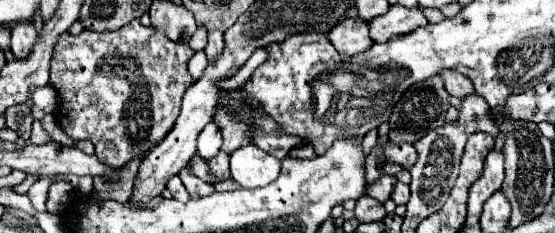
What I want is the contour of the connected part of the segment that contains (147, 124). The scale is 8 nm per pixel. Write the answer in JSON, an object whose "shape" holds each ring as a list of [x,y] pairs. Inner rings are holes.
{"shape":[[[137,19],[117,31],[95,33],[85,29],[79,35],[63,33],[53,47],[49,79],[59,93],[59,109],[55,113],[57,123],[73,141],[91,141],[97,157],[107,161],[107,165],[123,167],[127,161],[143,157],[151,145],[161,143],[175,125],[183,93],[195,81],[187,71],[191,57],[193,49],[187,43],[175,43],[157,29],[143,27]]]}

